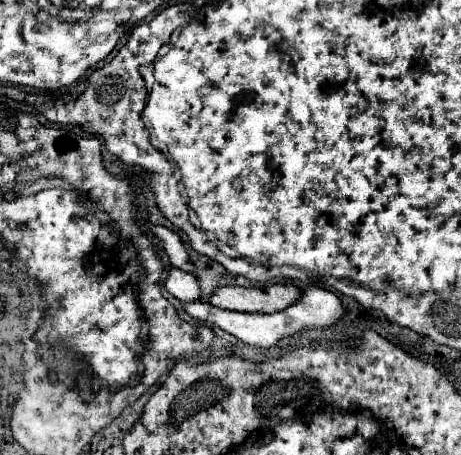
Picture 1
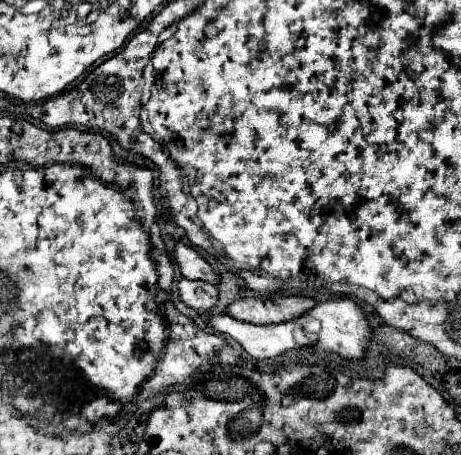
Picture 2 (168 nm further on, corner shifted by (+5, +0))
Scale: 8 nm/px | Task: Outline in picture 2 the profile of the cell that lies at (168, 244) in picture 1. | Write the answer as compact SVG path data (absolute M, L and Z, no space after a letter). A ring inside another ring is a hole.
M179 243L173 251L173 257L185 279L199 279L199 281L207 281L213 285L221 281L219 273L195 249Z

